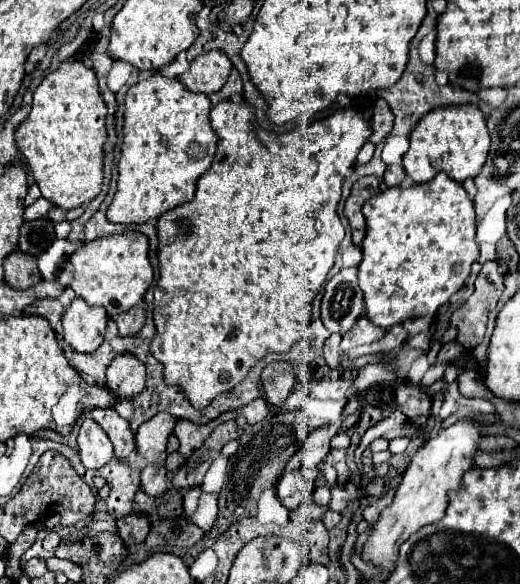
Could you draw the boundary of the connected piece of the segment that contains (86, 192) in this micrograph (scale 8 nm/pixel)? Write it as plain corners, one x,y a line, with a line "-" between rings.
80,60
62,62
34,90
32,110
16,130
16,146
26,156
42,196
52,204
70,210
90,202
100,192
104,180
104,144
108,138
106,112
96,72

